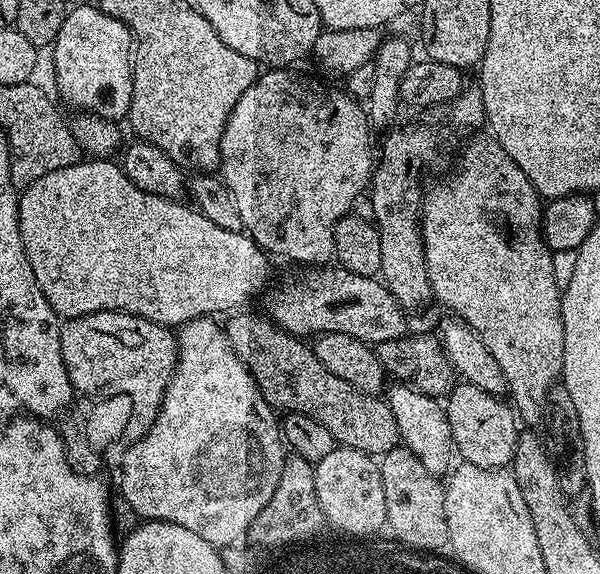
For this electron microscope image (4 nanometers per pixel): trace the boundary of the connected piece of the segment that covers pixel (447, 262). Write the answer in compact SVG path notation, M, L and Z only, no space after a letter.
M494 138L488 140L472 140L464 148L460 156L460 165L456 173L445 182L441 188L436 188L432 193L425 195L422 200L422 211L420 214L420 236L424 240L424 257L426 258L426 270L430 274L430 286L432 295L438 301L441 300L449 308L453 317L459 318L468 324L482 338L486 350L498 362L498 366L504 375L504 383L510 393L511 403L518 413L519 419L524 420L525 425L536 426L540 419L546 416L546 409L550 404L550 393L557 387L564 370L564 327L562 326L562 310L560 309L561 288L556 284L554 278L554 262L552 261L553 251L548 247L542 235L542 197L536 191L536 187L522 174L518 162L502 150L502 146Z

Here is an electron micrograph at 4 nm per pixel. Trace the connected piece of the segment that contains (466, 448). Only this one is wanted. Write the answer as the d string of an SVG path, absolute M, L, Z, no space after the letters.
M460 382L446 396L446 411L452 443L463 463L503 469L511 465L521 429L516 428L518 416L507 399L491 396L486 390L478 390L478 386Z

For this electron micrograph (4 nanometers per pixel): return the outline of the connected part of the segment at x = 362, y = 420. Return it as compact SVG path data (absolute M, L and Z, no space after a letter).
M240 310L227 317L226 331L230 346L238 354L238 358L248 369L258 386L258 390L266 398L266 402L271 404L273 409L281 410L285 413L301 412L307 416L313 416L330 434L335 438L337 445L345 448L353 448L356 451L364 452L373 458L383 458L390 450L394 450L401 443L398 422L394 418L394 410L390 410L387 399L379 395L371 396L354 386L350 382L342 382L322 362L318 362L315 351L308 348L303 339L299 336L292 336L283 328L276 327L267 315L255 316L252 312Z

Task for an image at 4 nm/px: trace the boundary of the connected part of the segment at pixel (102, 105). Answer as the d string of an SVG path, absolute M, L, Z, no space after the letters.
M84 4L67 13L62 22L62 30L58 30L56 40L50 45L52 52L52 72L56 75L56 88L60 91L59 99L76 108L77 113L92 112L107 120L123 121L128 115L128 107L132 101L132 77L134 65L134 41L132 33L118 18L110 18L99 6L92 8Z

